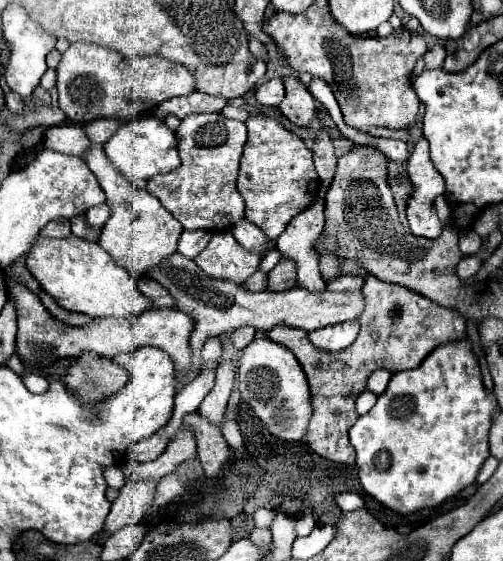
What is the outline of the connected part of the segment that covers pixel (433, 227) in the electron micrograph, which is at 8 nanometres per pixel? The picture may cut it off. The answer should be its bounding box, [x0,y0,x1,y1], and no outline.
[406,173,444,239]

